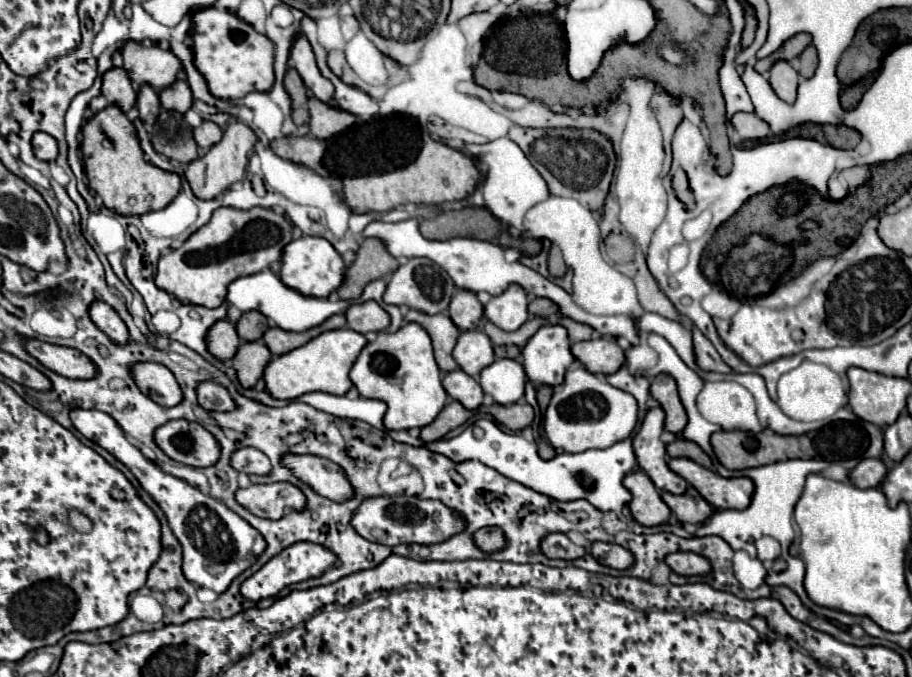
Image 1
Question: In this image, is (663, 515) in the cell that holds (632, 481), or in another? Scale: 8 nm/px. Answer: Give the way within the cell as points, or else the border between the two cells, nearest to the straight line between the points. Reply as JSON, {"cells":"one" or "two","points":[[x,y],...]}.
{"cells":"one","points":[[652,498]]}

